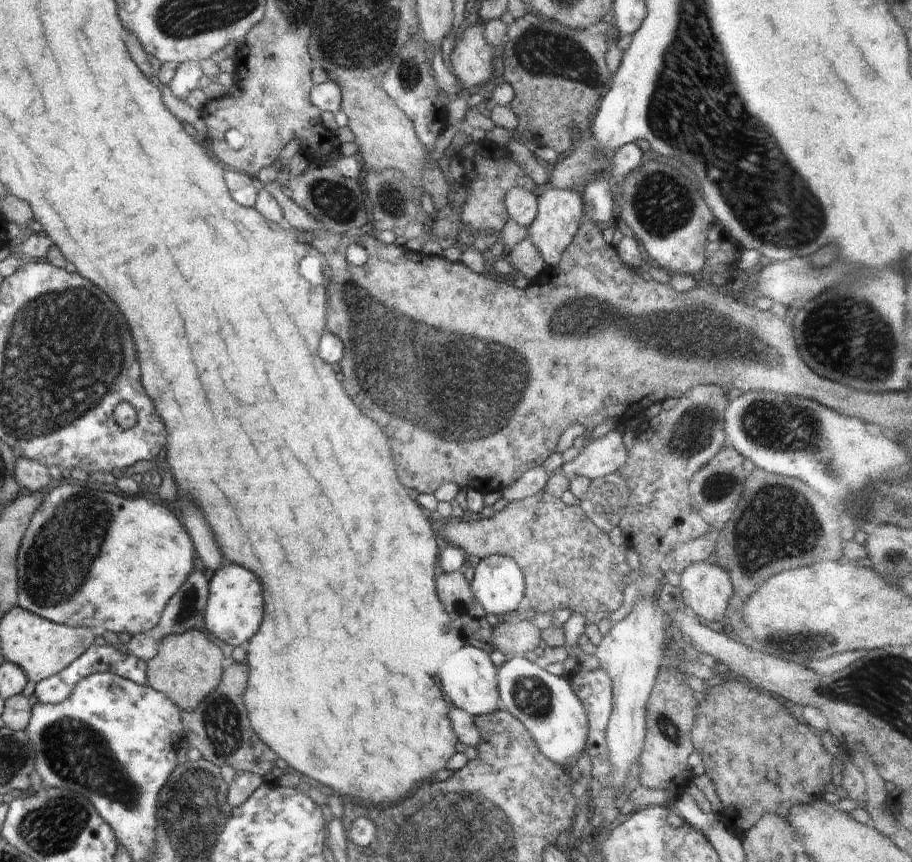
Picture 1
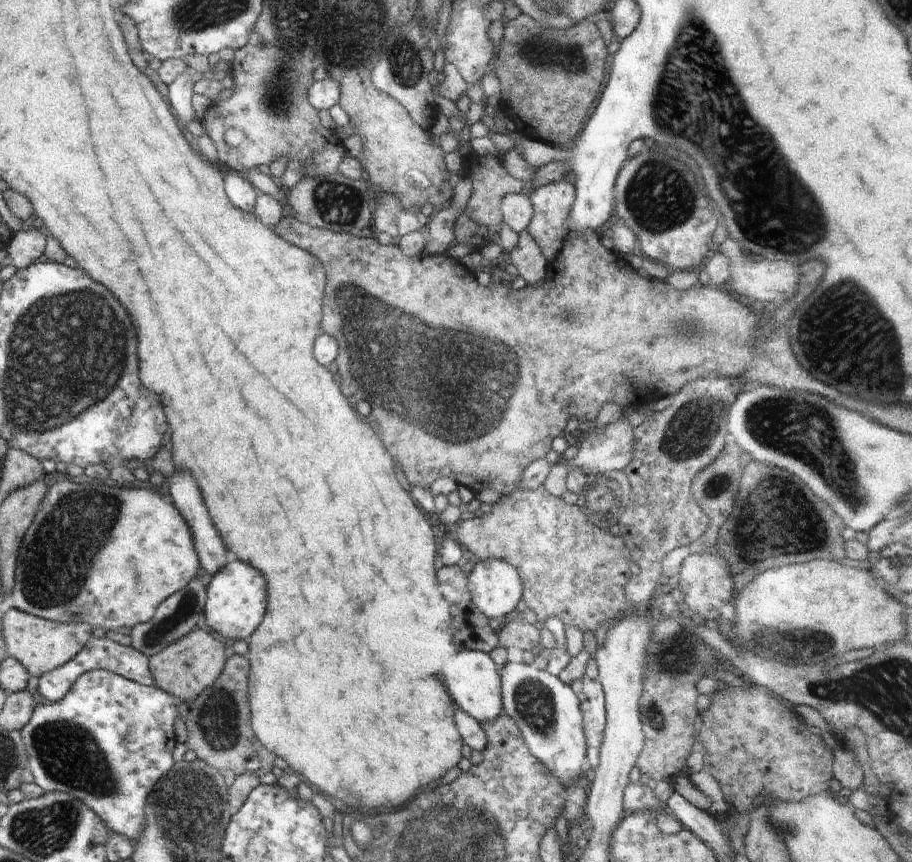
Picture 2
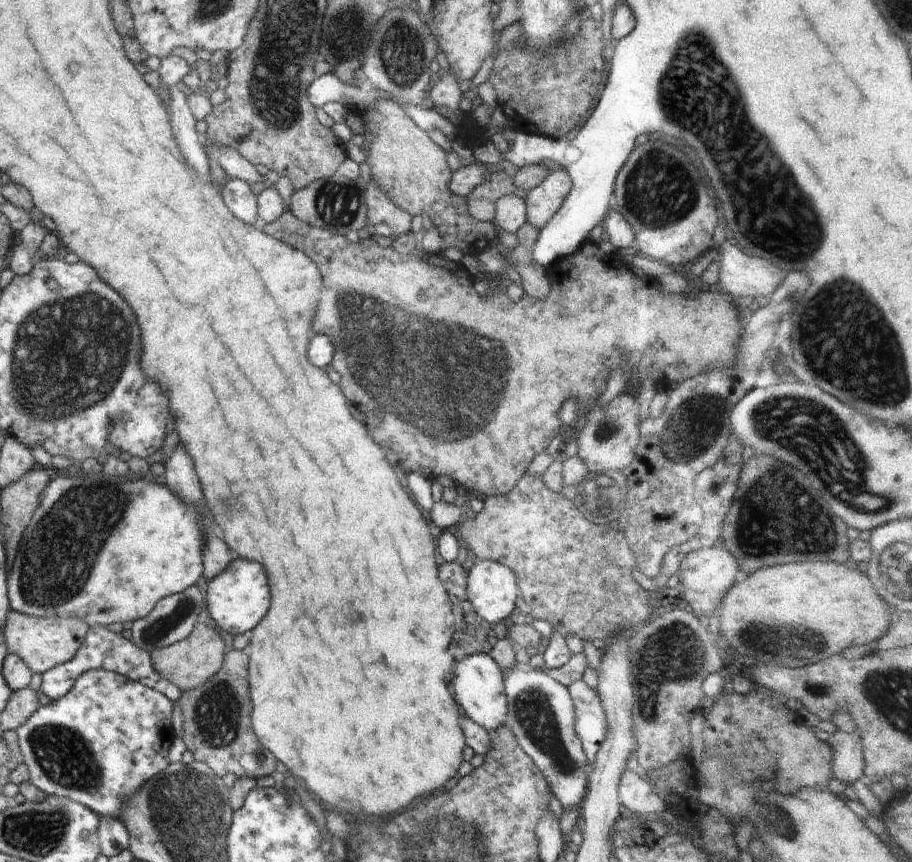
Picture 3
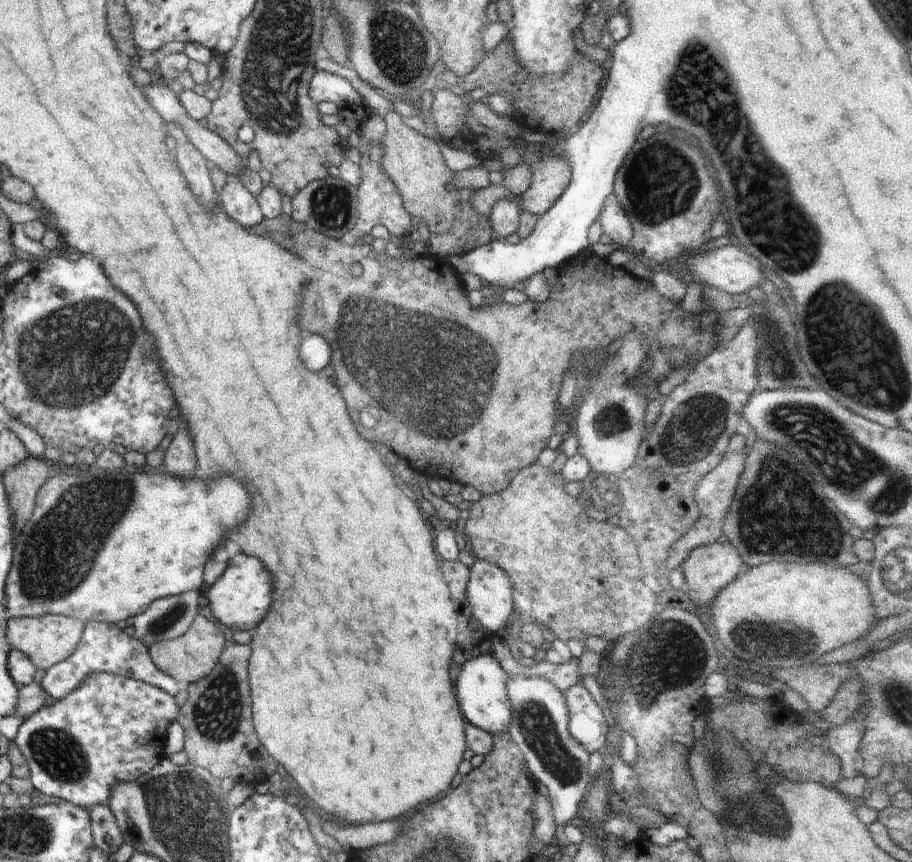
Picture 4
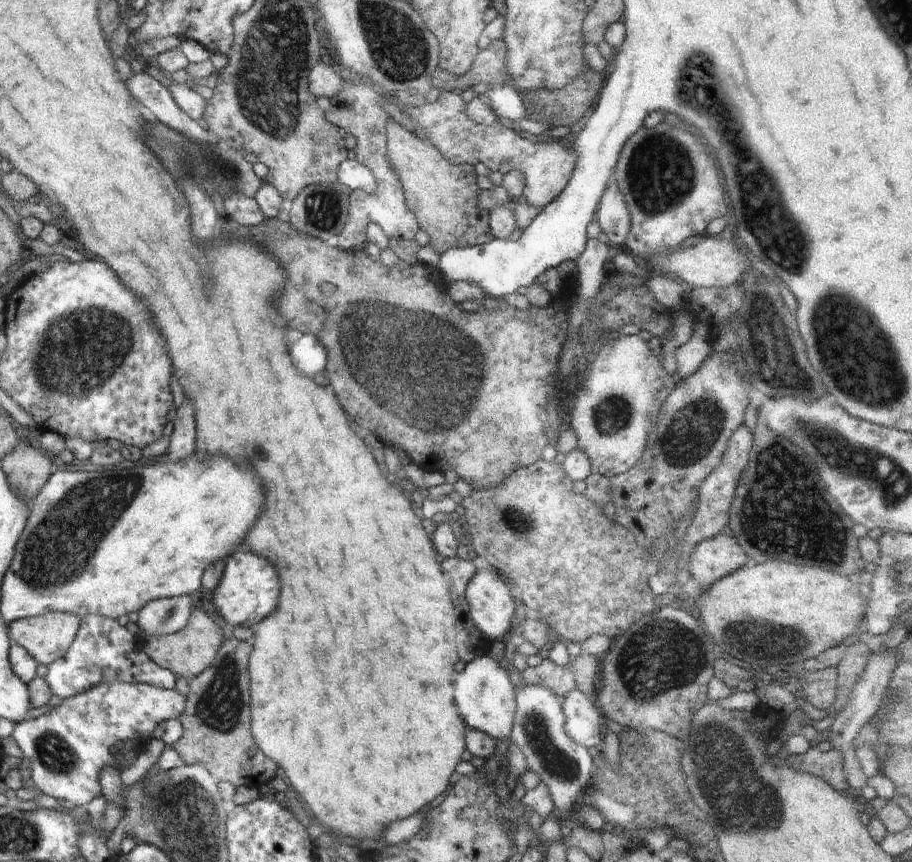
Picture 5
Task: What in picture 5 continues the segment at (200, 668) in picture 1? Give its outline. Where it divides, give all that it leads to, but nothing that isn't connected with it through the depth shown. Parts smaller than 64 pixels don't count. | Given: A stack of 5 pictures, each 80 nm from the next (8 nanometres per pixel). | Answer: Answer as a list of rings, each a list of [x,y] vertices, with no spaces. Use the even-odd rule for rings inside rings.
[[[194,607],[191,610],[188,622],[185,627],[174,635],[164,635],[163,637],[149,636],[145,651],[146,654],[162,668],[168,669],[176,677],[183,676],[186,680],[195,677],[210,668],[215,662],[224,638],[220,626],[216,626],[202,608]]]

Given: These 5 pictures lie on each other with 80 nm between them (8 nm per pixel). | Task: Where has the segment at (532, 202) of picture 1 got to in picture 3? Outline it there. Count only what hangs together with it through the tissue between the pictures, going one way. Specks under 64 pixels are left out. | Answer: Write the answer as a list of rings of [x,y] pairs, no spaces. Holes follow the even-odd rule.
[[[512,193],[498,199],[493,220],[498,231],[517,232],[527,221],[527,208],[523,194]]]

